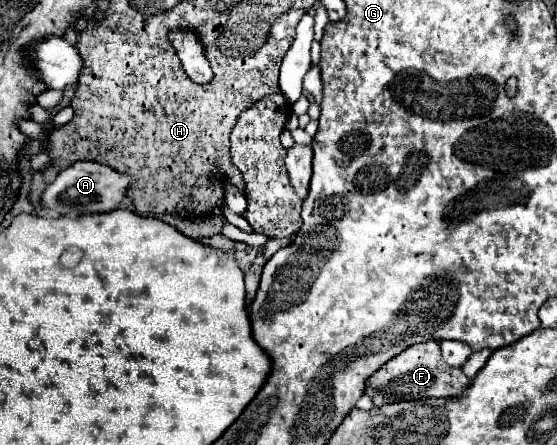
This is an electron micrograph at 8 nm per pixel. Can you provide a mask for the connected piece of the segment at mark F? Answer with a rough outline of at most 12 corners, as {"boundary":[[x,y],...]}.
{"boundary":[[439,343],[411,345],[367,379],[375,407],[461,395],[471,379]]}

